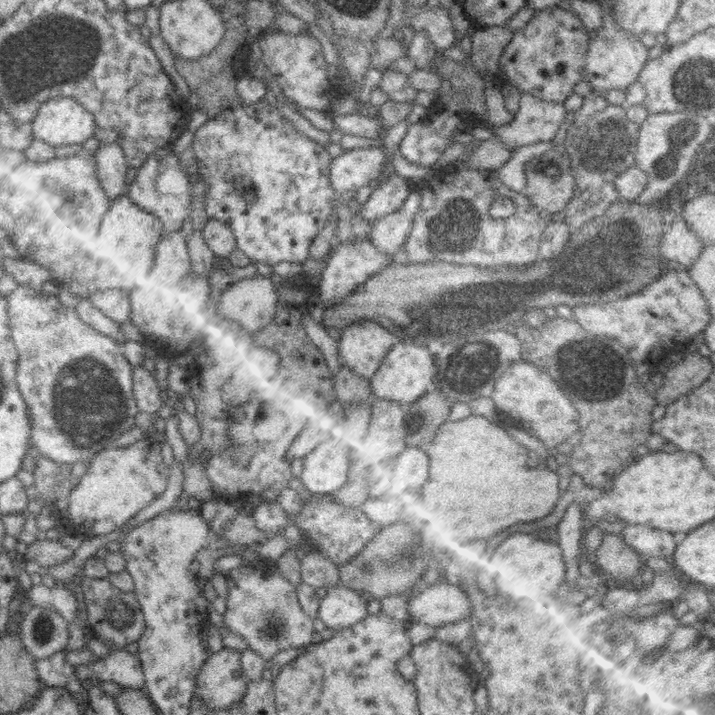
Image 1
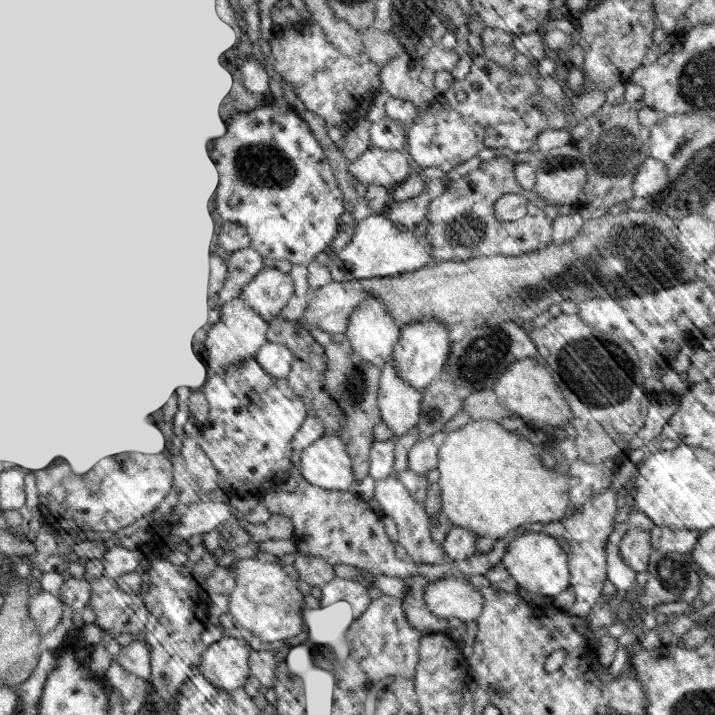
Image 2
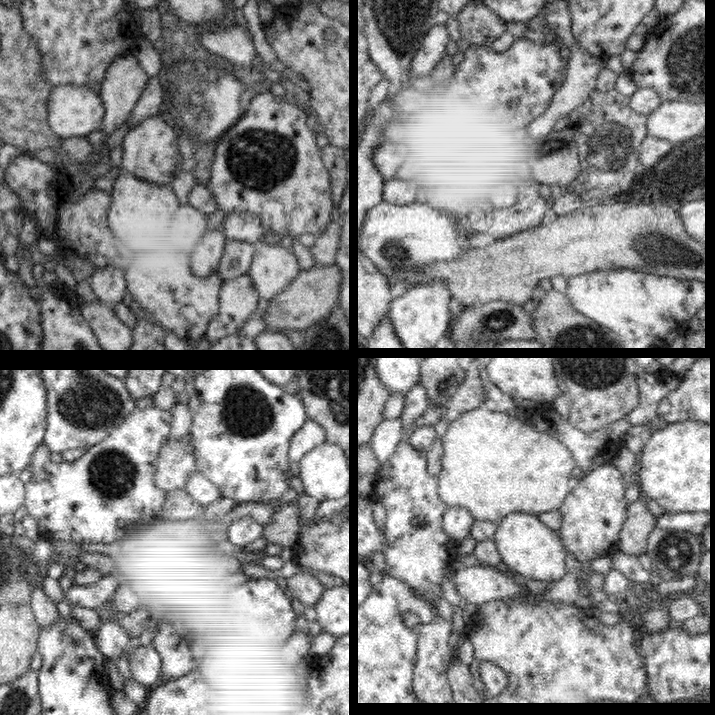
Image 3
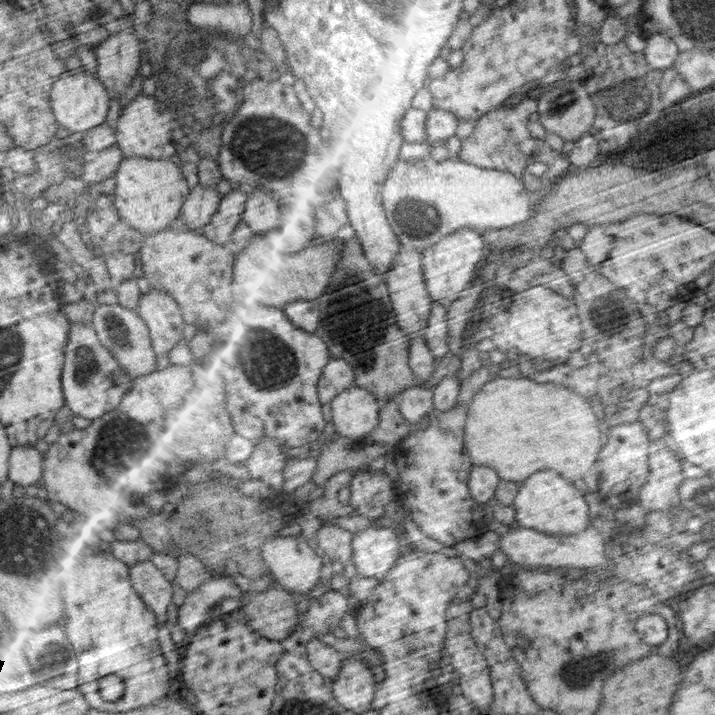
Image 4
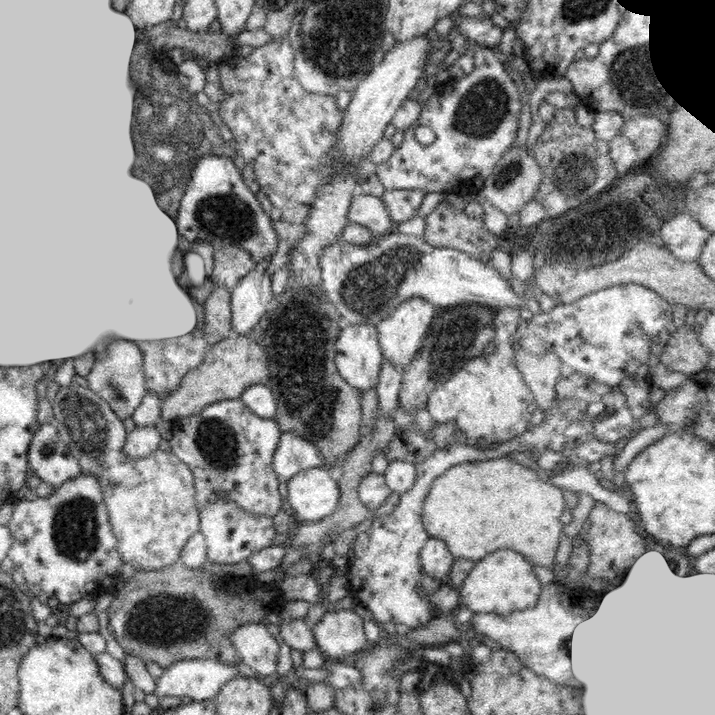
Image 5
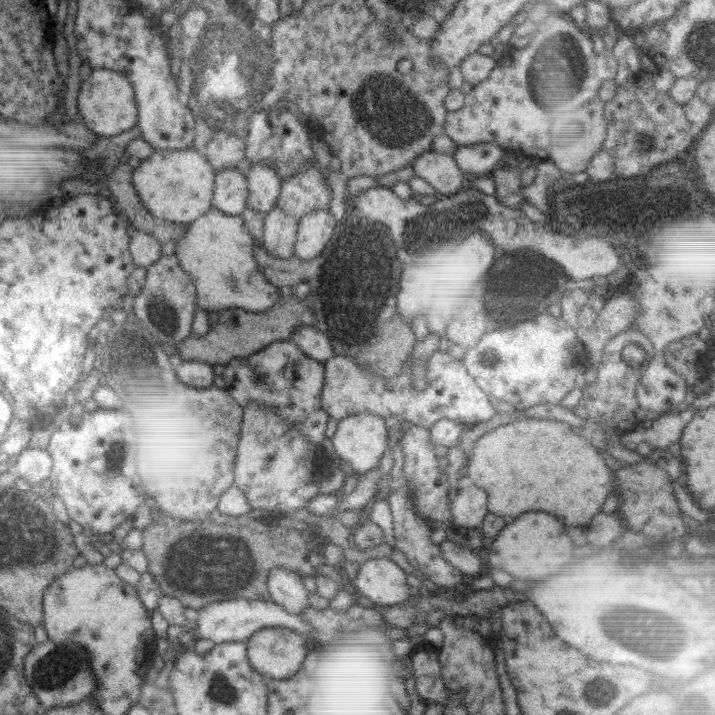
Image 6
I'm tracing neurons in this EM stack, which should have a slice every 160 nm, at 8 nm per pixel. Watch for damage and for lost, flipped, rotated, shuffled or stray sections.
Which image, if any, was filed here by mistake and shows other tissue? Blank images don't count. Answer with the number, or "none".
none

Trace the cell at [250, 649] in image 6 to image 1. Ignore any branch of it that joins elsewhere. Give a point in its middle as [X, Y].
[221, 683]

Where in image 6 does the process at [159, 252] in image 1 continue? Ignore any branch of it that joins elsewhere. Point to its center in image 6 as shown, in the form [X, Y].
[230, 195]

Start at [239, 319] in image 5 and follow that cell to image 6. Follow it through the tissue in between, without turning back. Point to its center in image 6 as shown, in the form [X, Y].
[316, 230]

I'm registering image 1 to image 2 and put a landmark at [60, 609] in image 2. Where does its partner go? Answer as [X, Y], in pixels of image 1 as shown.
[65, 613]

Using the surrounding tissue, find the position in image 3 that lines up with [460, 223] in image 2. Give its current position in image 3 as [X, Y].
[449, 213]

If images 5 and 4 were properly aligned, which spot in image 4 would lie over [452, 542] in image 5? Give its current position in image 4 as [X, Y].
[501, 458]

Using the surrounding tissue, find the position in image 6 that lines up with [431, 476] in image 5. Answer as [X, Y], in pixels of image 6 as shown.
[470, 436]

